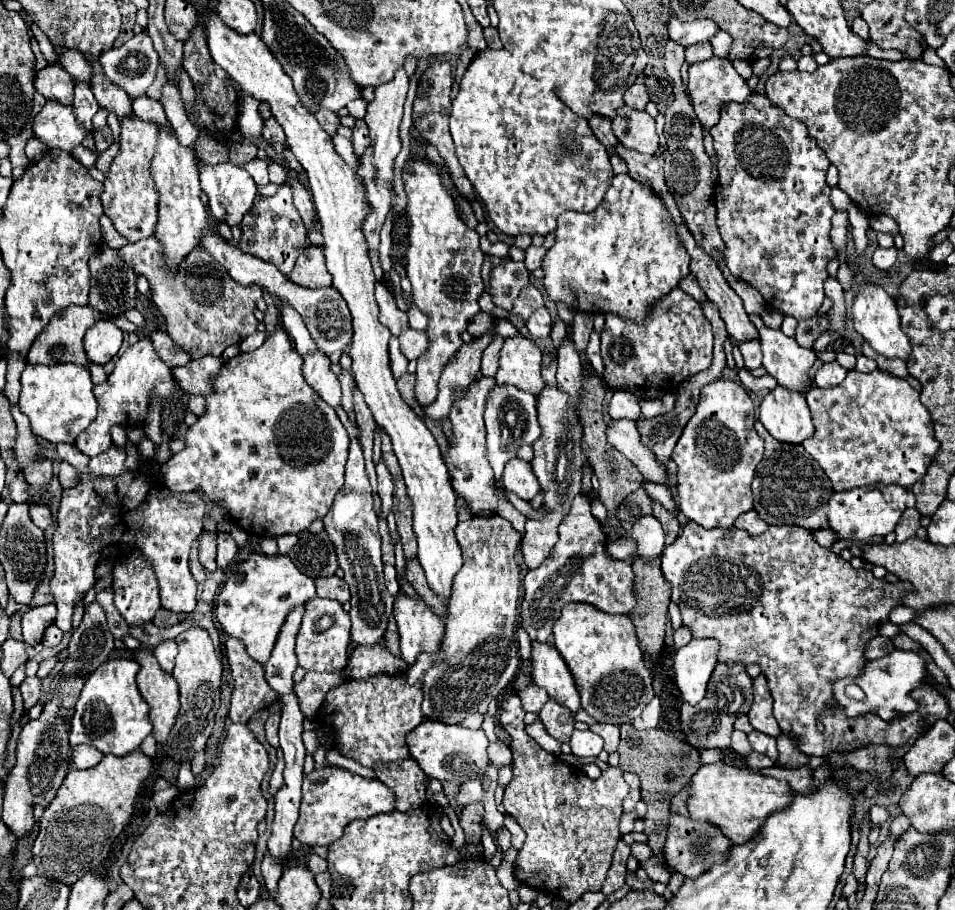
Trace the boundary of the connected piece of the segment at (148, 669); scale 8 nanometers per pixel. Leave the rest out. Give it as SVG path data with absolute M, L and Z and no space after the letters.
M141 652L137 656L137 662L141 664L137 684L141 696L149 704L149 720L153 724L153 736L157 744L165 744L181 708L177 682L171 678L171 674L161 670L153 654Z

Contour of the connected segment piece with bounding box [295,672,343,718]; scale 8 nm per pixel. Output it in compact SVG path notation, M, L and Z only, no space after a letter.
M307 672L305 678L295 686L295 692L299 696L299 704L303 710L305 718L313 718L315 712L319 710L325 694L343 682L343 674L315 674L315 672Z

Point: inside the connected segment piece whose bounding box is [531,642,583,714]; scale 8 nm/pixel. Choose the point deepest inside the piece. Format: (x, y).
(550, 672)

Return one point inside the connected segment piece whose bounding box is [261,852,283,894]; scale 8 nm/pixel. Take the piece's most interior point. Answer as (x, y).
(272, 871)

